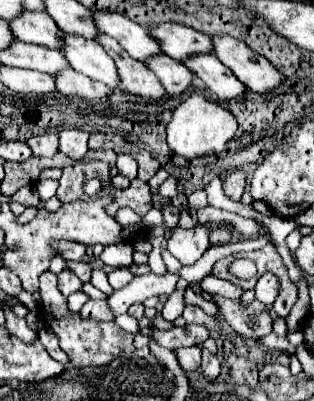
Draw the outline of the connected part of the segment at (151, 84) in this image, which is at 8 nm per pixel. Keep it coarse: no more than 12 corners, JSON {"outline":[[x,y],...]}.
{"outline":[[106,34],[98,44],[118,68],[120,88],[160,100],[160,80]]}

